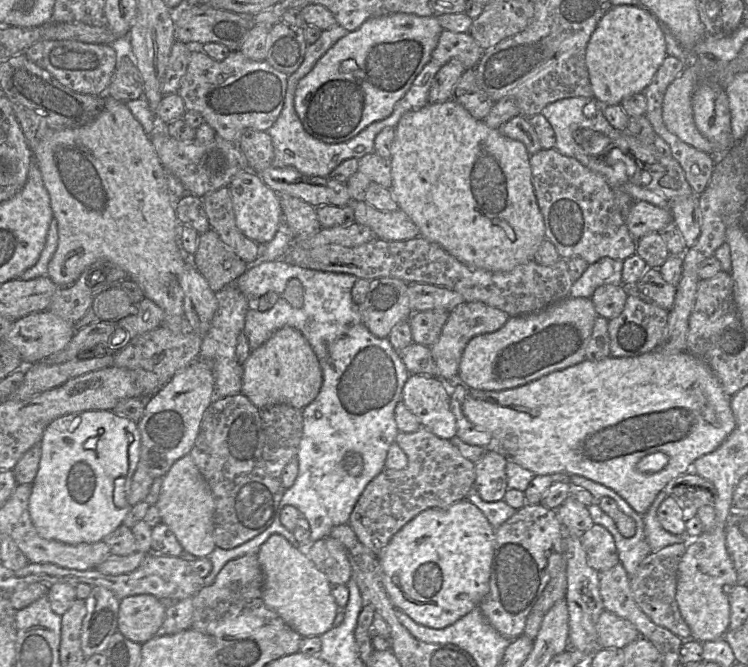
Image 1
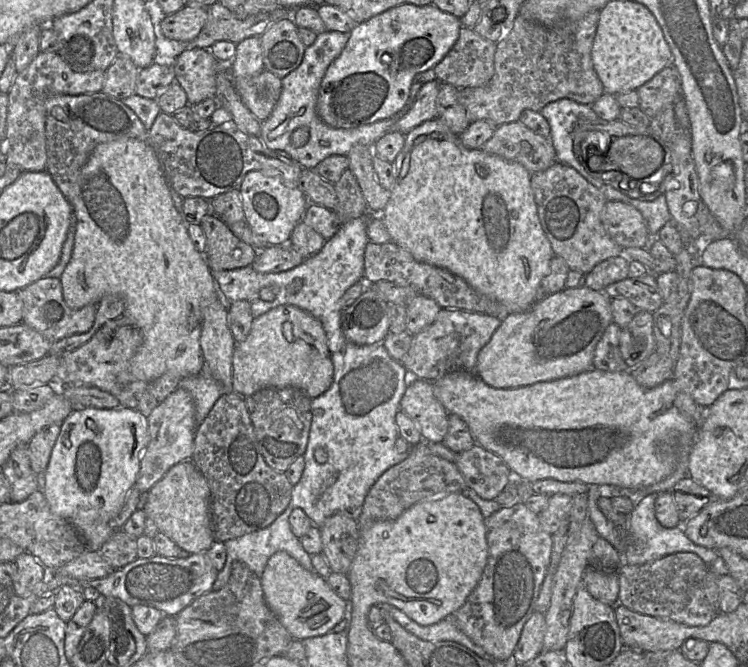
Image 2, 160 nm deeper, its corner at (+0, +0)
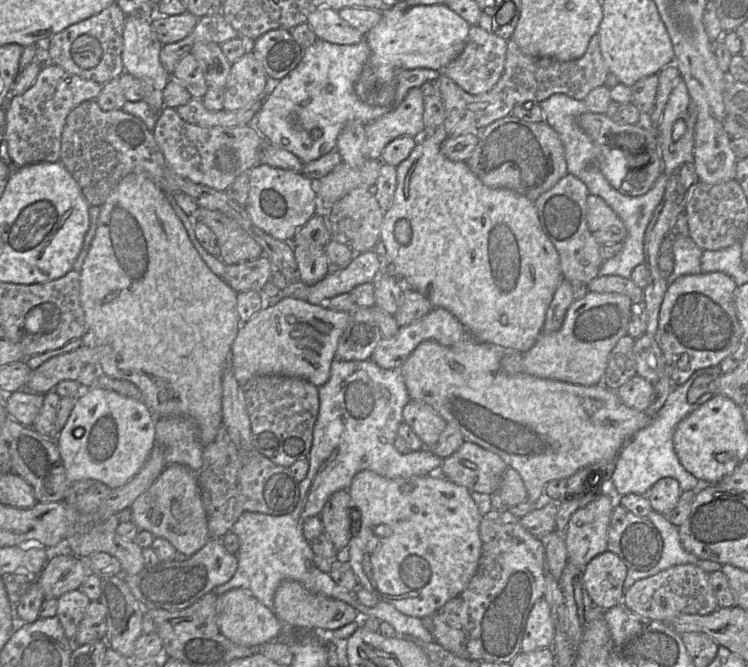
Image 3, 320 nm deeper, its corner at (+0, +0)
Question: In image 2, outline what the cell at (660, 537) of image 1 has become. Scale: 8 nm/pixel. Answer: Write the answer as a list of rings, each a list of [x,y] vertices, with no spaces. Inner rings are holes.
[[[648,494],[635,501],[632,512],[628,515],[628,545],[622,553],[623,562],[629,565],[641,565],[669,554],[678,552],[693,552],[697,554],[710,568],[718,556],[716,550],[693,543],[684,533],[681,525],[674,528],[663,527],[655,516],[654,503],[658,494]]]

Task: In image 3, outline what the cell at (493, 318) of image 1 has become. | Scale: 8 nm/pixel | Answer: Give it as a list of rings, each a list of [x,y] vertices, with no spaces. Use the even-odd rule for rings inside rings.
[[[432,308],[432,310],[410,325],[400,327],[396,335],[382,338],[376,346],[371,359],[385,369],[399,369],[413,350],[423,341],[433,340],[442,346],[454,347],[462,345],[473,337],[463,324],[447,309]]]

